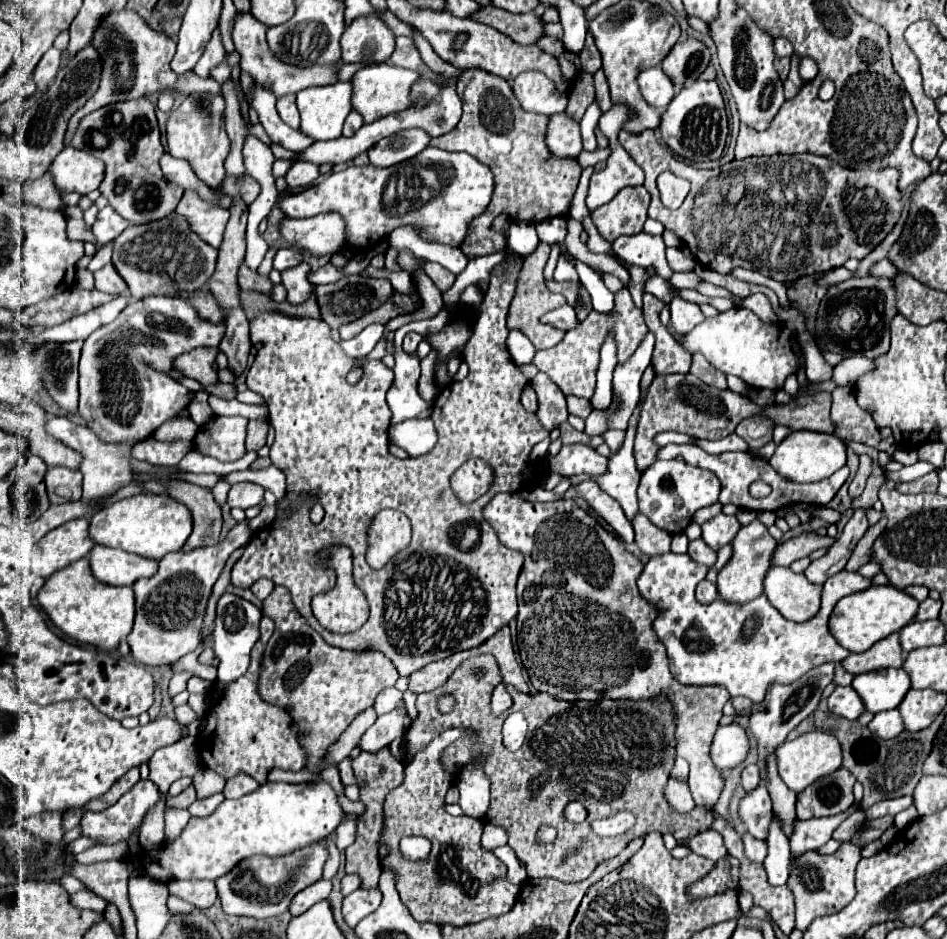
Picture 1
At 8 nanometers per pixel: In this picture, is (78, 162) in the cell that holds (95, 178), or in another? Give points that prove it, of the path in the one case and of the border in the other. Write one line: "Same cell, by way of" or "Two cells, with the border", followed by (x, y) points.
Same cell, by way of (84, 182)

